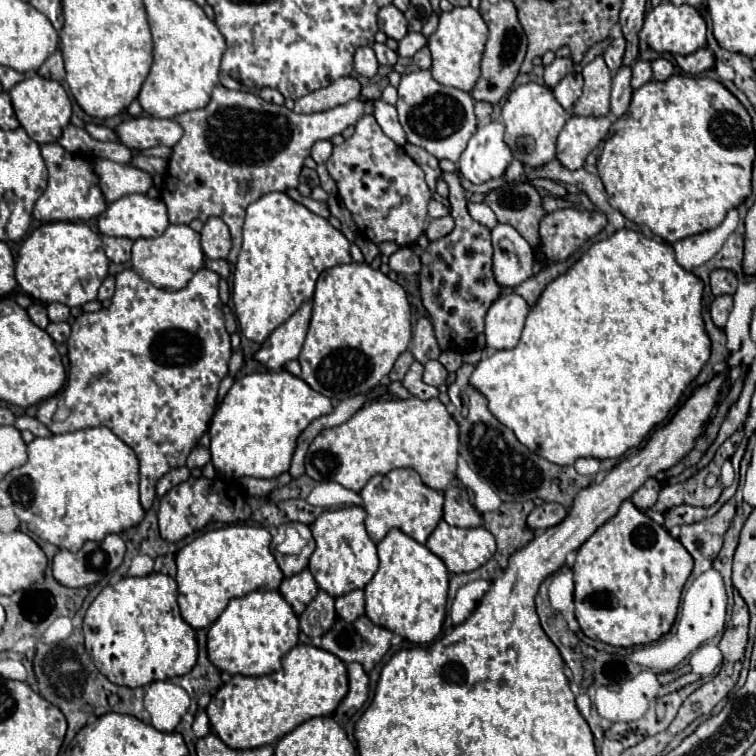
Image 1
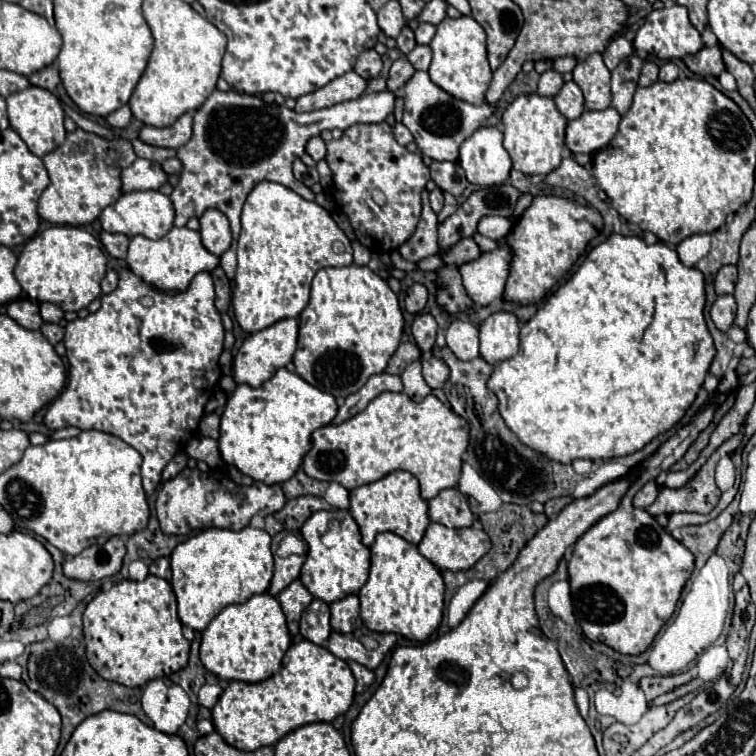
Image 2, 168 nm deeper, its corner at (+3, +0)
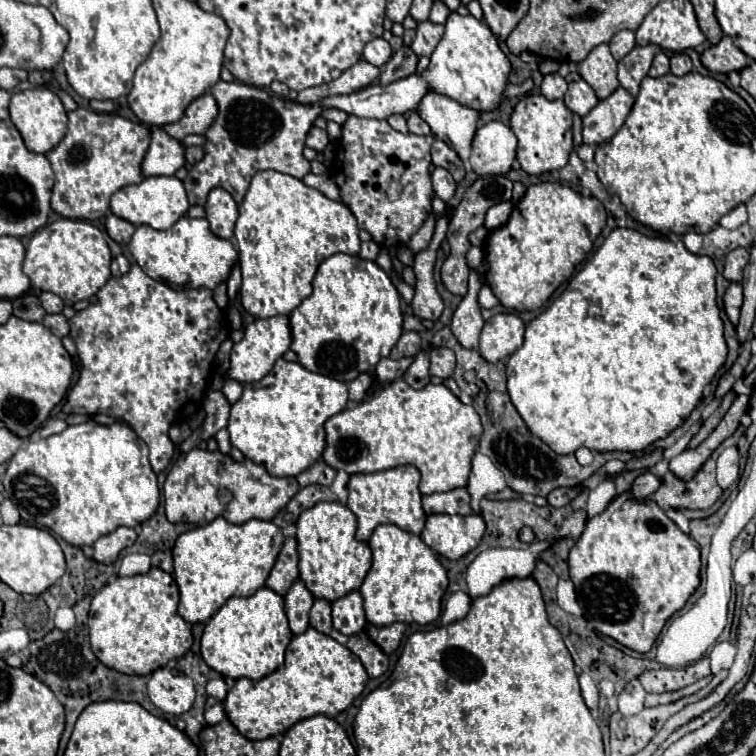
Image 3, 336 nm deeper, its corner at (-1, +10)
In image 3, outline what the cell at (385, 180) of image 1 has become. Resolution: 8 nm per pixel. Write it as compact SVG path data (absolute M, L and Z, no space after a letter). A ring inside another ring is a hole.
M351 115L343 125L333 179L337 181L341 203L355 213L359 227L369 231L377 245L407 245L411 235L415 235L429 217L435 195L429 175L431 143L433 135L405 135L379 119L361 119ZM393 183L399 185L397 197L389 195L389 187Z

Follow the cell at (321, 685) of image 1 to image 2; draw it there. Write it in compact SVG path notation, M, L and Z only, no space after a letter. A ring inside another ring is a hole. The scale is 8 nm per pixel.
M307 639L293 643L283 657L281 681L245 683L231 681L221 693L219 701L211 709L215 731L233 747L241 751L255 751L265 745L275 745L289 731L315 723L331 723L337 715L343 715L353 703L355 679L349 665L337 659L325 647L319 647Z

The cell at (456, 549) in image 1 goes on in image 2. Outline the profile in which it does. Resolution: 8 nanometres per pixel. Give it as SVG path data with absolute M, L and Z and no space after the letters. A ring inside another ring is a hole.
M431 523L425 537L417 545L419 553L435 563L441 571L463 571L471 569L481 555L489 551L491 543L483 529L465 527L449 529L441 523Z

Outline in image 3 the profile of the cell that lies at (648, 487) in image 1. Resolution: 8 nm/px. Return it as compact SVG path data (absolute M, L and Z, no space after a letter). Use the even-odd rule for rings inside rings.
M645 471L645 473L641 473L641 475L631 483L631 495L633 495L635 499L645 499L645 497L653 495L659 485L661 485L659 477L653 475L653 473L649 473L649 471Z

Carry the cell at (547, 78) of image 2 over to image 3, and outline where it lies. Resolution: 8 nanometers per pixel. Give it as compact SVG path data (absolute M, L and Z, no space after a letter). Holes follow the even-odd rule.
M551 73L551 75L545 75L545 77L543 77L541 93L543 93L545 99L549 99L549 101L553 101L553 99L563 99L565 89L567 89L567 81L565 81L559 73Z

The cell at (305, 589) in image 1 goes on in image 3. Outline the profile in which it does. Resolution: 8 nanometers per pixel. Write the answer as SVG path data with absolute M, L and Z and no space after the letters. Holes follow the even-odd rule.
M295 581L289 593L285 595L285 613L293 635L299 635L309 627L311 605L313 605L313 595L301 581Z

